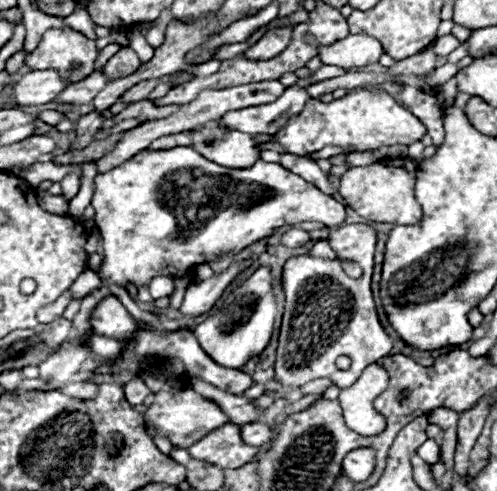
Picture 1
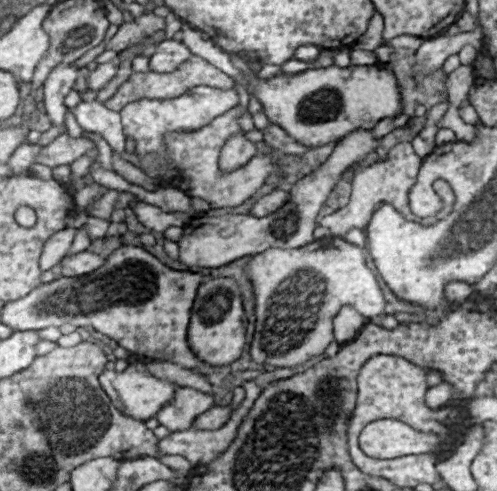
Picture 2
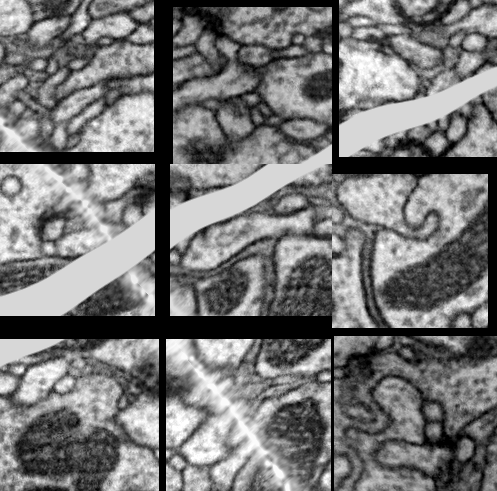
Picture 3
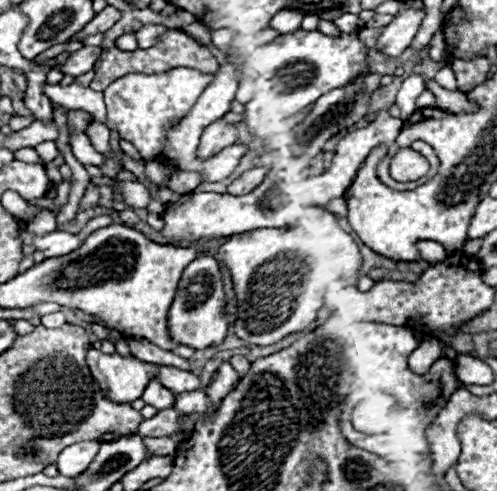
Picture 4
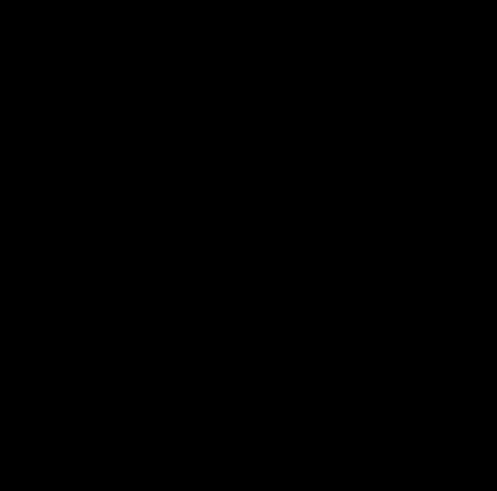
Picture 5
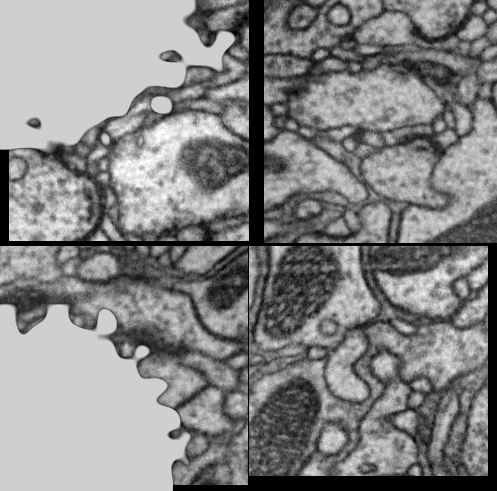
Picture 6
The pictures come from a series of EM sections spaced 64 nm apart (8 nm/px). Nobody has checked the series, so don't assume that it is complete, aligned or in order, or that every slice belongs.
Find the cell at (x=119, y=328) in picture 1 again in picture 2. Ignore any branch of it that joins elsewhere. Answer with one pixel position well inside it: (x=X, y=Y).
(x=81, y=264)

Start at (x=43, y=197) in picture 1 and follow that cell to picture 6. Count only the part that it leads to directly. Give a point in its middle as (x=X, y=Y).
(x=76, y=163)

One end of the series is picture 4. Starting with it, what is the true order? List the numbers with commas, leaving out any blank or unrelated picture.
4, 2, 3, 6, 1

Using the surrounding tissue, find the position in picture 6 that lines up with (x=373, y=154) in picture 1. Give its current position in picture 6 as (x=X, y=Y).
(x=397, y=134)

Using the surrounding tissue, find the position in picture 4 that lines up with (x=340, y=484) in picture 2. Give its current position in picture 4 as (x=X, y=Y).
(x=328, y=462)

